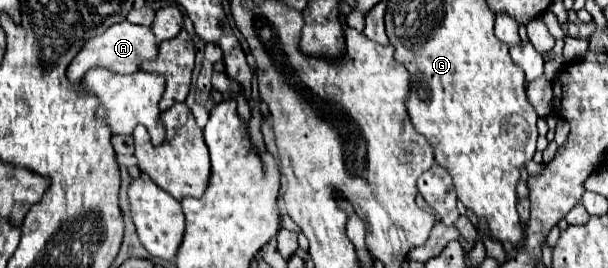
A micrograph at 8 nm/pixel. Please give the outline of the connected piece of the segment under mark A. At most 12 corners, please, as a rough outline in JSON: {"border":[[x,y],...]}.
{"border":[[128,21],[92,37],[68,79],[106,67],[134,73],[158,57],[152,29]]}

